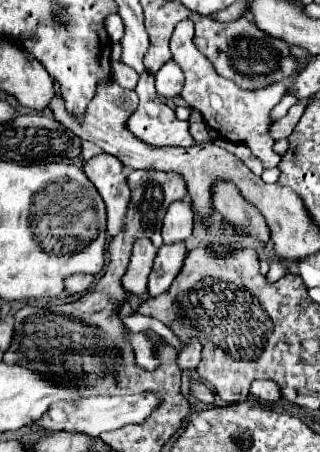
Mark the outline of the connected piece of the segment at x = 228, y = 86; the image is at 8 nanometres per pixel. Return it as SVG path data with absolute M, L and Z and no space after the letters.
M192 20L178 22L170 38L172 58L178 60L178 64L184 70L185 84L180 96L186 100L188 106L200 110L206 124L214 128L224 140L246 144L254 152L254 156L258 156L264 162L264 168L272 168L274 140L268 136L268 126L270 126L268 120L270 120L270 110L284 96L284 84L272 84L270 88L264 88L264 90L242 90L232 80L218 76L210 60L192 46L192 34L194 34L192 24L194 24Z

